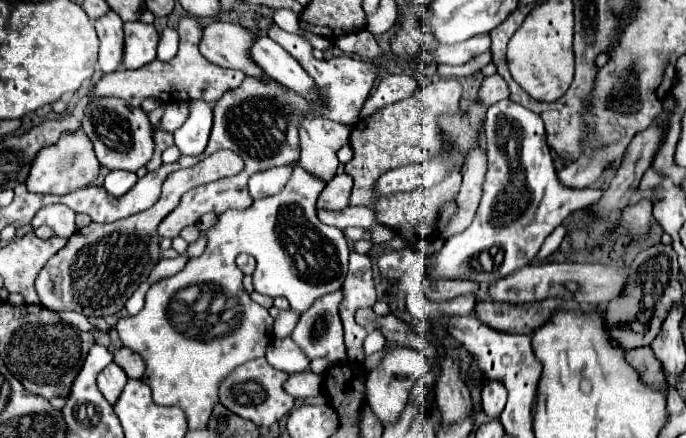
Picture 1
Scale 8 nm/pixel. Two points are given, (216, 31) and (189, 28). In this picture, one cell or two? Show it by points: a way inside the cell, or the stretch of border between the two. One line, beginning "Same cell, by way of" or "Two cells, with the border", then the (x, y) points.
Two cells, with the border (202, 28), (202, 40), (199, 44), (201, 54), (209, 62), (213, 62), (213, 64), (227, 69), (243, 71), (248, 77)

